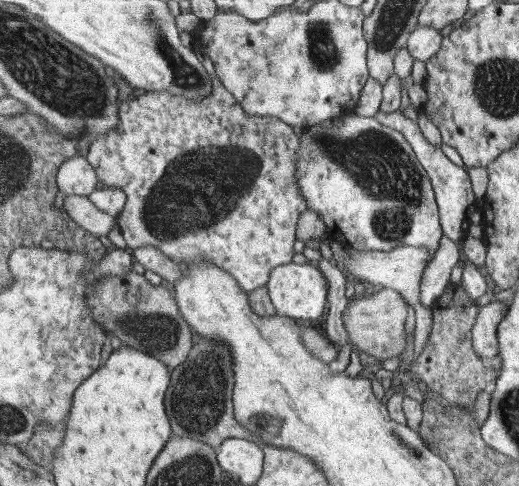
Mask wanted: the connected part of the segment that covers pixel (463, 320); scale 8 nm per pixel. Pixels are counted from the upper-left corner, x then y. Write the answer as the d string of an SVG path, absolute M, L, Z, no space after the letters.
M451 284L439 301L433 307L433 329L425 350L414 357L412 373L416 373L433 391L447 397L457 405L472 405L476 396L485 387L485 367L476 353L471 351L472 341L469 341L469 329L475 319L475 305L461 305L465 293L459 285Z

